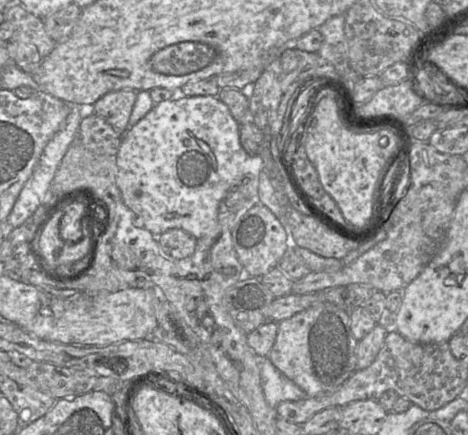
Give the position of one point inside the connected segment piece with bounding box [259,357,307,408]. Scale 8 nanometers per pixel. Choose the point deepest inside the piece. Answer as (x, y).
(277, 388)

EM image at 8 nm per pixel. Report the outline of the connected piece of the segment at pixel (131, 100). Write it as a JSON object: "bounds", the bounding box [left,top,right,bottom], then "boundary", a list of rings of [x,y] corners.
{"bounds":[94,90,137,135],"boundary":[[[117,90],[101,96],[94,104],[94,114],[103,118],[114,131],[123,135],[136,101],[137,92],[133,90]]]}

